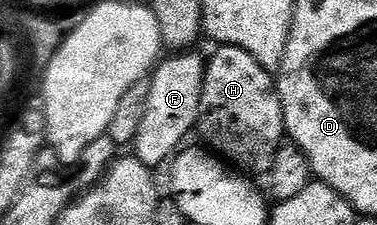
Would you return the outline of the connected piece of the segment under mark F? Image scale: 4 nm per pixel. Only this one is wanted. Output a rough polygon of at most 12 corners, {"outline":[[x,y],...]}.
{"outline":[[206,61],[151,73],[132,155],[160,169],[196,129]]}

